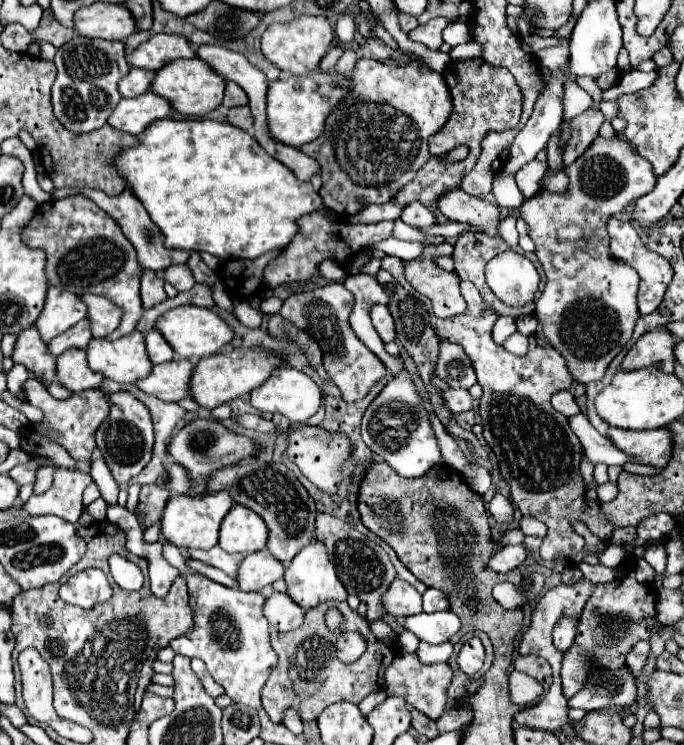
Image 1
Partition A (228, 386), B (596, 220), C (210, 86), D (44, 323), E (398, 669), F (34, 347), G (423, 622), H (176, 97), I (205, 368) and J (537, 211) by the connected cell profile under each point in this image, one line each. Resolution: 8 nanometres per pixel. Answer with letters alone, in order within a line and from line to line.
A I
B J
C H
D
E
F
G

